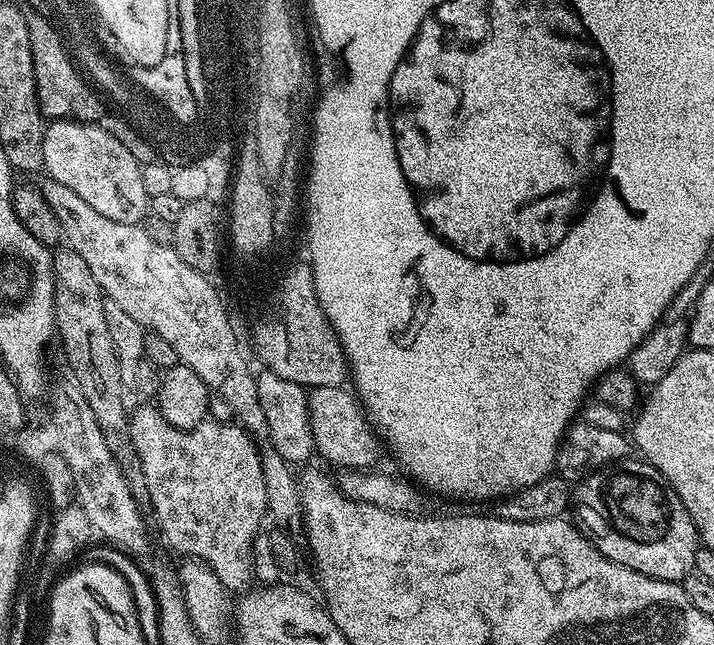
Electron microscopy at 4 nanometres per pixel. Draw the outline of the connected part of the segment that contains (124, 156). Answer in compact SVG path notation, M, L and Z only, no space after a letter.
M69 119L52 120L44 129L42 154L44 155L43 171L51 179L62 182L62 186L70 186L70 190L74 190L78 198L94 206L98 214L103 214L106 218L114 218L114 222L127 224L140 224L145 219L150 197L146 194L146 186L142 186L141 163L127 150L119 135L112 133L111 136L99 123L86 124Z

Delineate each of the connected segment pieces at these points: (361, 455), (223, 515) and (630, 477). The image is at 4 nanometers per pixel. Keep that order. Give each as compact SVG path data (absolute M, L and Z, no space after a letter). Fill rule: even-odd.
M337 386L335 388L314 388L308 392L308 421L310 422L310 430L312 431L312 442L317 453L320 452L329 460L332 464L337 464L340 470L368 470L373 466L376 466L380 460L380 452L382 453L382 441L379 436L376 435L359 399L351 391L347 392L347 387Z
M159 407L140 408L131 413L129 430L134 450L140 459L150 490L154 520L160 523L170 547L188 558L208 565L229 590L244 590L253 583L252 544L261 531L260 519L269 511L270 501L264 481L265 461L260 461L261 449L239 423L219 424L205 419L198 430L175 428L162 418Z
M625 458L621 460L619 464L614 464L607 468L593 471L591 474L585 475L583 479L581 479L584 481L582 481L577 488L575 485L574 512L576 508L577 516L575 519L582 525L583 531L587 533L587 535L594 541L597 550L599 550L599 552L601 552L601 554L603 554L606 558L610 558L614 562L618 562L630 570L638 570L638 574L646 574L655 580L671 580L673 582L683 581L684 577L696 567L696 549L698 547L698 537L694 522L690 518L690 514L686 510L686 506L682 506L682 502L678 498L676 491L674 491L674 489L672 489L670 485L664 481L664 477L661 476L659 470L656 469L654 465L645 462L643 459L632 459L633 458Z

